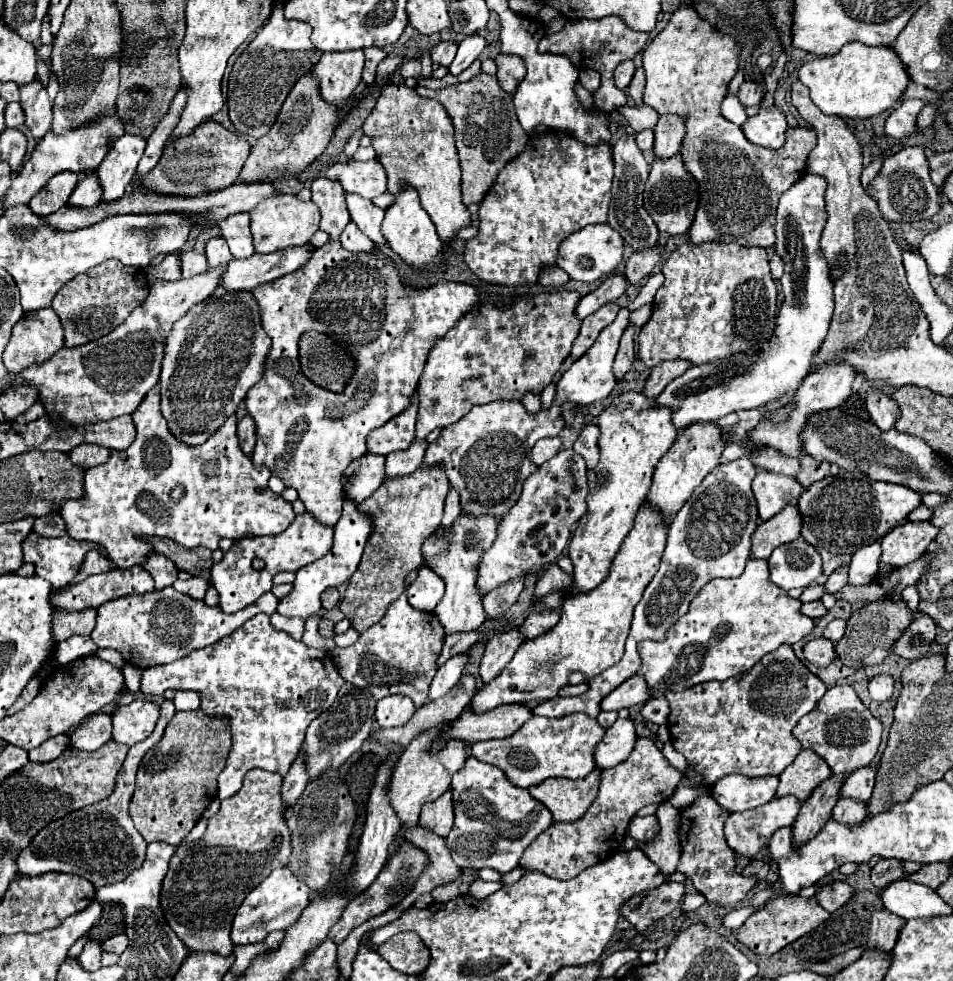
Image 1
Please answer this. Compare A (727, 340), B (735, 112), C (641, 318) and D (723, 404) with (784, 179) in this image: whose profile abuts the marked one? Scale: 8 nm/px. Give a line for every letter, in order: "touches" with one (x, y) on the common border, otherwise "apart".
A: touches (727, 242)
B: touches (725, 117)
C: apart
D: touches (777, 208)

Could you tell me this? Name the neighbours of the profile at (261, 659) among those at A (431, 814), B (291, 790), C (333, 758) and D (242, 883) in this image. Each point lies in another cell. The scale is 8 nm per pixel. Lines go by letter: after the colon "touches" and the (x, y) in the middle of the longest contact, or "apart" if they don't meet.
A: apart
B: touches (292, 763)
C: touches (319, 715)
D: touches (245, 776)

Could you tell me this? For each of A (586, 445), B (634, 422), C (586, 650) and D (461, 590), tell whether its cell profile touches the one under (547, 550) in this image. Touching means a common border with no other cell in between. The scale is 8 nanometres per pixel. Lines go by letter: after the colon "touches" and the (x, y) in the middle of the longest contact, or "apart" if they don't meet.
A: touches (581, 457)
B: touches (582, 515)
C: apart
D: touches (483, 554)

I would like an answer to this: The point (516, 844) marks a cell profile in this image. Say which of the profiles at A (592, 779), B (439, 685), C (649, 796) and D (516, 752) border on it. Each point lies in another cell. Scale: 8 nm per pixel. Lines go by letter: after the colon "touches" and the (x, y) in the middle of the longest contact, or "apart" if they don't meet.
A: touches (541, 803)
B: apart
C: touches (532, 843)
D: touches (499, 769)

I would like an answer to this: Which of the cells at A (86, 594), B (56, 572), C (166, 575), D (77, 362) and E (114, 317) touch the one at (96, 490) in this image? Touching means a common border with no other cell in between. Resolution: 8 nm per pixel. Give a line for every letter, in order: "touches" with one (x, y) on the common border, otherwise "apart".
A: touches (129, 567)
B: touches (83, 540)
C: touches (147, 556)
D: touches (143, 398)
E: apart

